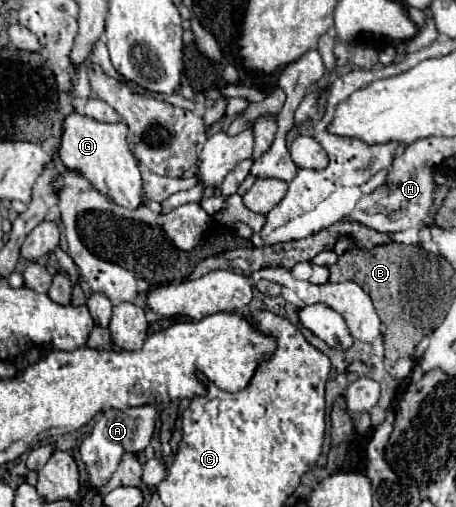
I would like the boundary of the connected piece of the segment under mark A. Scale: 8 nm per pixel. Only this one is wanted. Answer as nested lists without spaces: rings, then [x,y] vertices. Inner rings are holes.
[[[142,405],[142,407],[128,407],[126,411],[118,411],[118,409],[108,409],[100,415],[100,419],[96,421],[92,433],[88,439],[82,441],[80,445],[80,455],[82,461],[86,463],[88,475],[90,475],[90,483],[94,487],[102,487],[110,481],[112,473],[116,471],[120,457],[124,453],[138,453],[142,449],[148,447],[150,437],[154,433],[154,419],[156,419],[156,409],[152,405]]]

